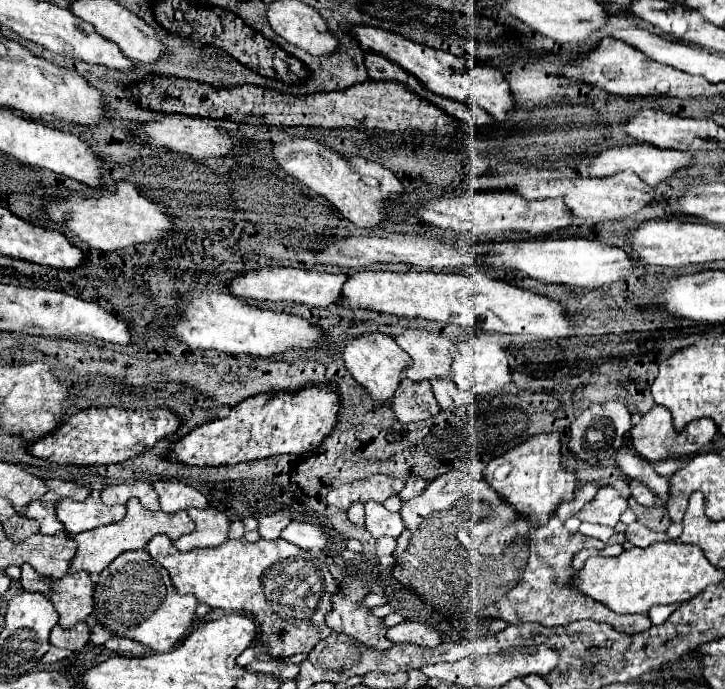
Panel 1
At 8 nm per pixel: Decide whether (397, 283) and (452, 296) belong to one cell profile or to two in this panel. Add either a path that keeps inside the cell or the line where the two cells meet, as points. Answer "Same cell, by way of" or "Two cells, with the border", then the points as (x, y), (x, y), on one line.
Same cell, by way of (422, 296)

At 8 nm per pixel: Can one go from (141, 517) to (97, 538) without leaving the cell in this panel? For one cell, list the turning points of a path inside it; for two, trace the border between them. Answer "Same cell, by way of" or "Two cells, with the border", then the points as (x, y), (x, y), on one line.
Same cell, by way of (119, 530)

